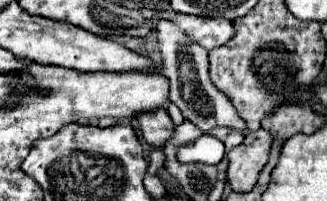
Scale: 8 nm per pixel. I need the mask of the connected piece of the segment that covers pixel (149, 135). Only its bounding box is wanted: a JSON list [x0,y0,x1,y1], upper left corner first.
[138,109,174,147]

